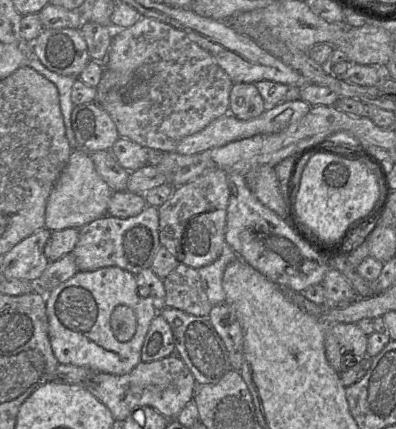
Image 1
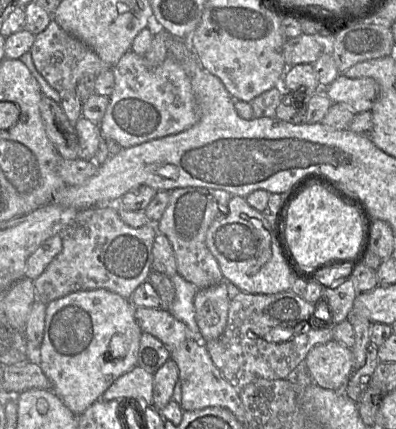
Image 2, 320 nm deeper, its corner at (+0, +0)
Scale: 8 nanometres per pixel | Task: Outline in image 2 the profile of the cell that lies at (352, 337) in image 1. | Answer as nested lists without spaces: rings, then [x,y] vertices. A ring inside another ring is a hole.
[[[335,340],[314,346],[304,364],[314,383],[334,391],[343,391],[354,371],[351,349]]]

